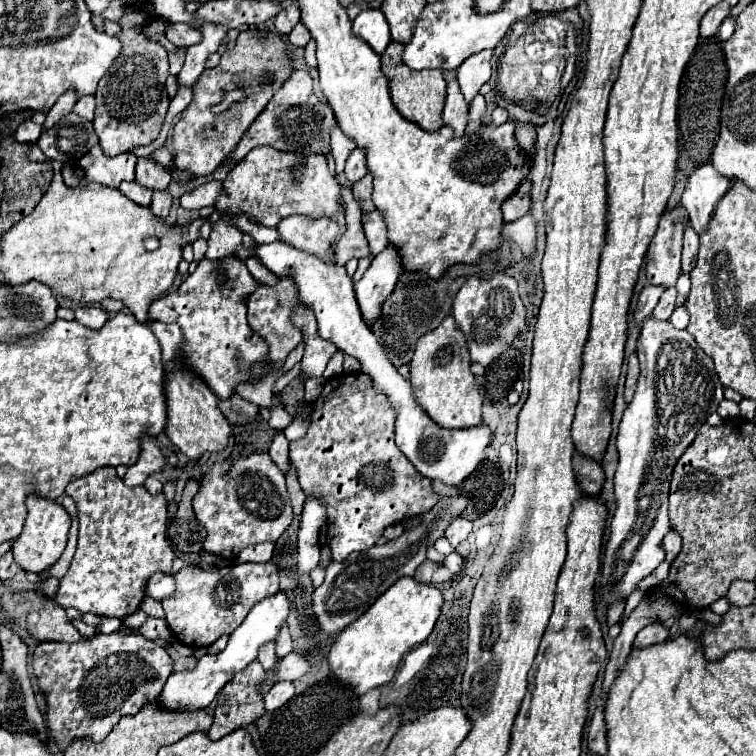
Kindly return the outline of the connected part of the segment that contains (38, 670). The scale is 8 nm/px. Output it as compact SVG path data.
M124 627L124 631L114 633L96 633L88 641L78 643L60 643L60 641L42 641L34 651L34 675L46 695L48 703L48 727L60 749L64 751L74 739L92 737L102 741L110 729L124 715L138 713L148 701L156 701L164 681L170 677L170 655L156 641L148 641L138 633L138 629Z

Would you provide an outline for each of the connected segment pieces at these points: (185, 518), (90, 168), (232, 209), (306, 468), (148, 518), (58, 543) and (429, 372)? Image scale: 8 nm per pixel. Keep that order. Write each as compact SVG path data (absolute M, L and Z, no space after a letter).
M188 479L182 491L182 499L178 503L176 517L168 525L170 543L176 551L182 553L200 553L204 543L204 527L200 525L200 521L192 511L192 497L196 495L196 489L198 489L198 481Z
M94 145L78 161L62 167L62 179L66 187L80 187L88 183L102 183L118 189L122 181L134 179L134 153L122 153L116 157L106 157L98 145Z
M268 147L252 149L240 163L236 163L224 179L226 195L218 199L216 209L230 215L244 213L258 219L266 227L276 227L282 217L304 213L312 219L334 217L342 209L342 185L330 175L326 157L300 157Z
M344 373L326 381L320 397L314 403L298 403L296 417L308 415L308 433L300 441L290 443L290 461L296 465L300 487L308 497L318 497L326 505L328 517L328 543L334 561L346 559L352 551L370 549L388 525L408 521L426 513L436 505L438 493L432 481L422 477L406 455L394 443L394 411L388 407L382 395L376 395L372 383L364 373Z
M102 467L86 477L80 477L68 483L66 495L70 495L78 507L78 519L80 519L78 547L66 575L60 579L60 587L56 595L50 597L50 601L60 605L62 609L74 607L80 613L94 613L100 617L122 619L126 615L132 615L140 607L142 599L146 597L148 579L158 571L172 575L172 563L176 555L170 543L166 541L166 517L168 517L166 505L168 503L164 493L152 495L142 485L126 487L122 479L116 475L114 467Z
M28 495L26 509L28 509L28 517L24 523L24 531L12 543L12 553L24 571L40 573L40 571L48 569L52 563L56 563L58 557L62 555L66 541L68 541L70 515L58 501L50 501L50 499L38 497L38 495Z
M446 315L434 331L424 333L418 339L416 349L414 349L414 357L410 361L410 383L414 387L418 403L424 407L426 413L430 413L430 417L440 427L448 427L448 429L460 429L462 427L464 429L464 427L474 427L474 425L482 423L484 398L481 393L478 393L476 378L470 369L470 357L468 357L468 349L464 345L464 335L458 331L456 321L454 321L452 315Z

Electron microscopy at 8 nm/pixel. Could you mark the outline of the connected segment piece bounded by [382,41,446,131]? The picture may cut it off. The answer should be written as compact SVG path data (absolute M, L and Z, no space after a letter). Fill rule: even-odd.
M392 41L382 55L382 69L390 81L392 103L396 105L398 113L404 119L418 123L426 131L436 131L442 127L440 115L444 109L444 99L446 99L446 81L442 77L442 71L440 69L424 69L424 71L408 69L408 65L404 65L402 61L402 51L404 51L404 45Z

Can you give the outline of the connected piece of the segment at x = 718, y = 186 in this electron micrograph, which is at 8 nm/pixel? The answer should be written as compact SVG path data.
M704 163L690 173L680 205L688 211L690 225L694 227L696 233L708 227L710 215L724 197L724 193L728 191L728 187L730 179L720 175L710 163Z

